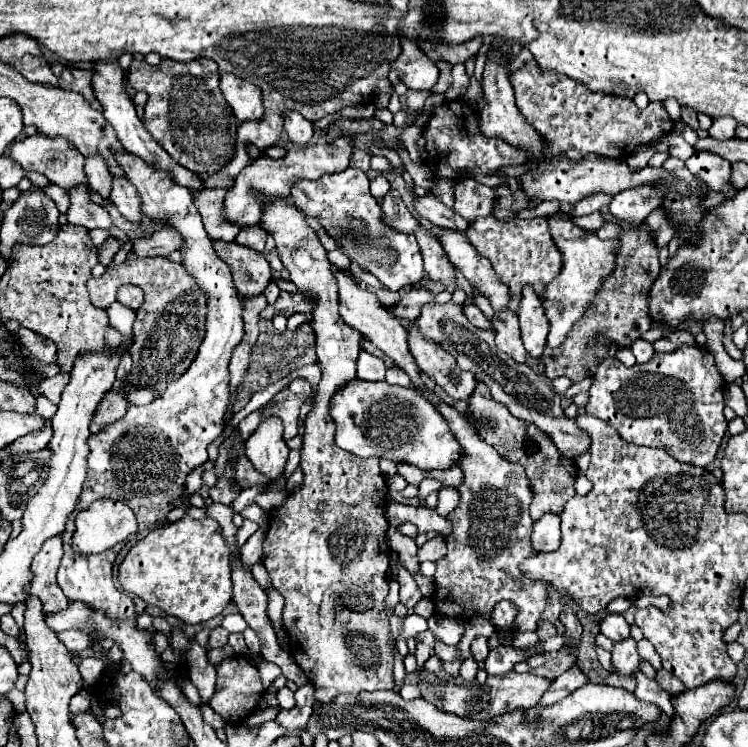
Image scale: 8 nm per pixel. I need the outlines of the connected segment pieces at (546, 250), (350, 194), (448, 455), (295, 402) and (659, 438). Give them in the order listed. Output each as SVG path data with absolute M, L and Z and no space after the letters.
M478 217L466 231L468 241L474 249L486 257L494 271L498 273L500 281L510 289L510 311L518 311L520 291L526 283L534 287L536 293L542 293L546 283L552 281L562 269L562 255L558 253L550 233L548 223L544 217L536 219L516 219L516 221L498 221L490 217Z
M348 167L342 173L322 175L316 181L298 181L290 191L290 197L294 207L298 207L306 217L318 219L350 261L372 273L386 289L400 291L406 283L418 283L422 279L424 269L416 237L398 233L382 221L382 209L370 195L368 177L362 169Z
M356 379L338 389L332 397L330 413L336 423L336 445L356 457L380 457L394 463L410 463L422 471L450 469L450 465L458 465L462 457L462 447L458 447L446 419L414 387Z
M294 379L282 389L274 399L272 407L264 407L262 419L278 417L284 425L284 441L292 439L298 433L298 413L302 403L312 395L312 385L306 379Z
M592 341L590 347L600 349L604 355L602 363L596 369L594 383L590 387L590 401L586 405L586 413L600 417L608 425L612 425L622 439L634 443L634 445L644 445L644 447L656 447L656 449L666 449L674 459L680 463L690 463L698 467L708 467L716 451L722 443L722 437L726 433L728 421L724 419L724 379L718 373L714 365L714 355L706 349L702 351L700 347L680 347L674 353L656 353L654 359L646 365L634 365L634 367L624 367L620 361L612 359L606 351L606 347L598 341Z

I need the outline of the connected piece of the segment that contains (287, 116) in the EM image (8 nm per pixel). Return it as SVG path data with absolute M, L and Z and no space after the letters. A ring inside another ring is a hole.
M286 111L284 113L284 131L288 133L288 137L290 137L292 143L304 147L304 145L310 143L314 127L298 111Z

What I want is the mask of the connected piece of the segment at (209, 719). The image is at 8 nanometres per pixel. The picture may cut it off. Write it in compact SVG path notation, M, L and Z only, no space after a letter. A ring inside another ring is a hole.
M208 705L206 707L202 707L202 717L204 717L204 721L208 723L208 725L212 725L214 729L218 729L218 727L224 727L226 723L216 715L216 711L214 709L210 709Z

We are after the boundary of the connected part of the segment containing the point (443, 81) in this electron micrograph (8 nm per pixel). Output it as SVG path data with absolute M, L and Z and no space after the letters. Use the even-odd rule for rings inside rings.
M438 61L436 67L440 69L440 79L438 79L438 83L432 87L432 93L446 93L446 89L448 89L450 83L452 83L452 65L446 63L446 61Z

